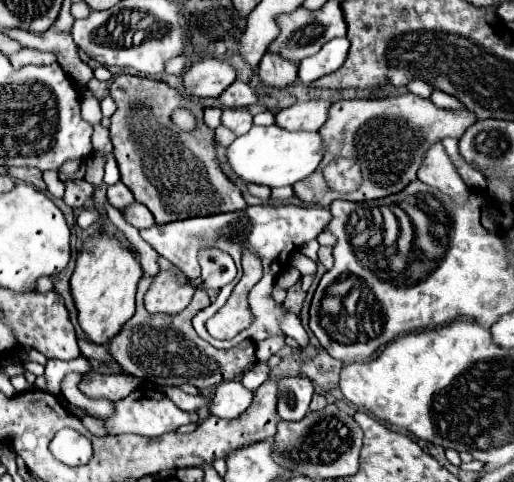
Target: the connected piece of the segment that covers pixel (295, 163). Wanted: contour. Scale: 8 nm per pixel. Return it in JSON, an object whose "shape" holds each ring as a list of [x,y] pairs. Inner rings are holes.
{"shape":[[[252,125],[248,133],[240,135],[230,147],[228,147],[228,165],[230,169],[244,179],[246,183],[258,183],[274,187],[294,185],[314,173],[314,169],[320,165],[324,155],[320,133],[308,133],[308,131],[284,131],[282,127],[268,125]]]}

